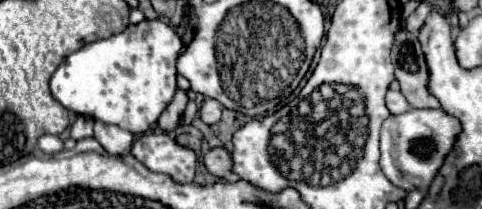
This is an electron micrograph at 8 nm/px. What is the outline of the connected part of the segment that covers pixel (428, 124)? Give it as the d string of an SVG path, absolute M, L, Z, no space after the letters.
M409 109L401 115L389 115L381 127L381 169L385 177L407 193L413 189L427 191L459 131L459 121L441 109Z

